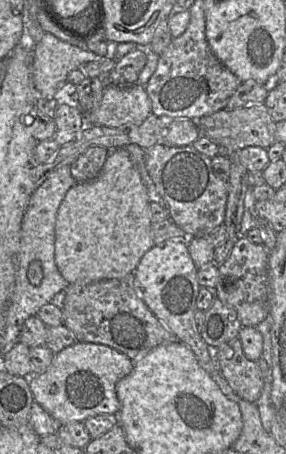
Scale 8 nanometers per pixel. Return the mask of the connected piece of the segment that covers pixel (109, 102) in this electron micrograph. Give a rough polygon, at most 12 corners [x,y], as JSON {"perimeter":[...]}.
{"perimeter":[[105,86],[85,125],[140,125],[151,113],[146,88]]}

